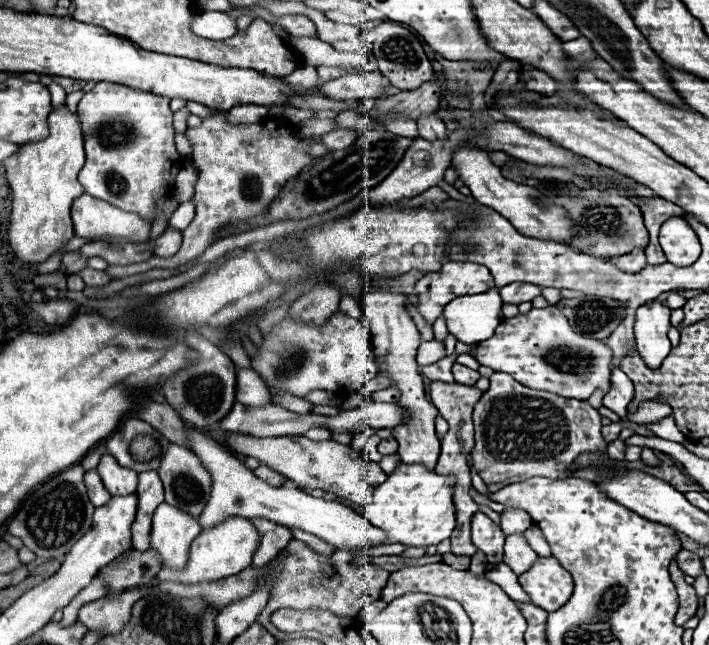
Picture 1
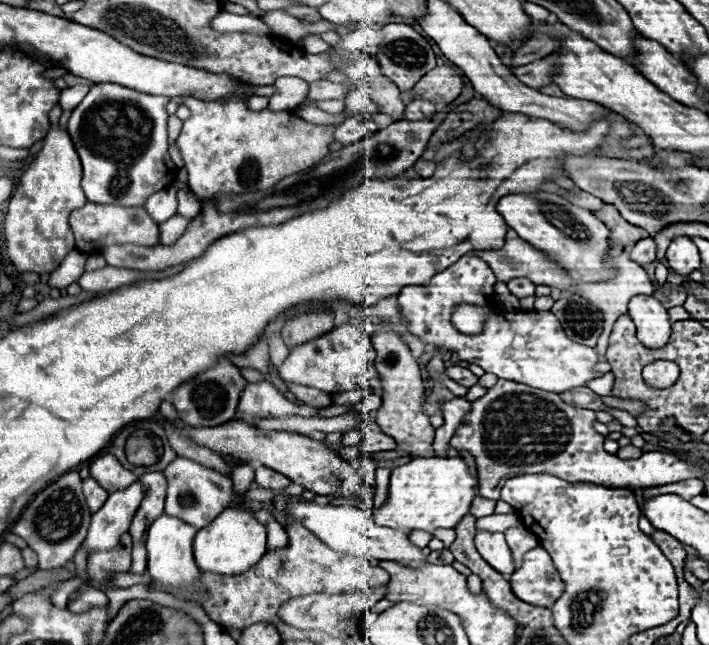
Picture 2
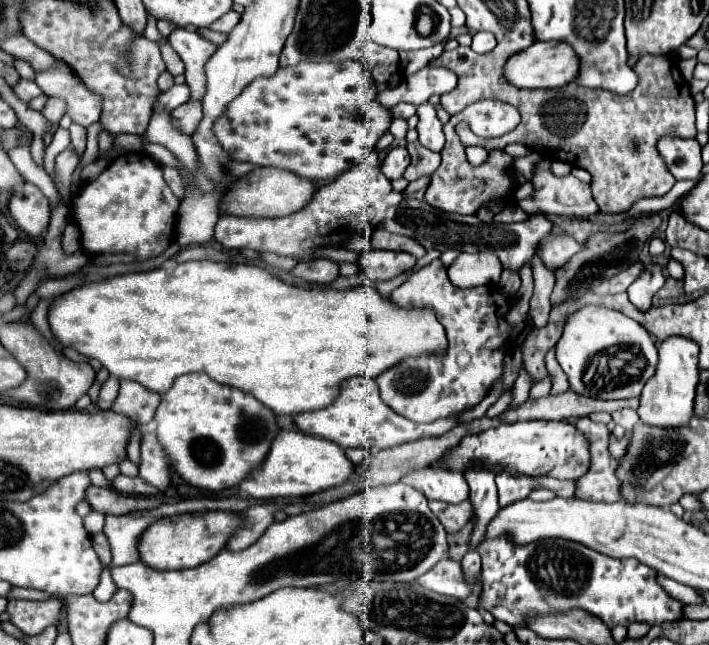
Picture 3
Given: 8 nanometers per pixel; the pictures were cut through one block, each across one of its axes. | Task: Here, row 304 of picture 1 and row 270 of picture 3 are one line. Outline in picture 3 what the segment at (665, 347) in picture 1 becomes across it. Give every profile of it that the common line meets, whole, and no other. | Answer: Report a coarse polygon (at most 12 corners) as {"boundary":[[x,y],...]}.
{"boundary":[[646,264],[628,288],[630,302],[640,310],[652,306],[666,282],[660,264]]}

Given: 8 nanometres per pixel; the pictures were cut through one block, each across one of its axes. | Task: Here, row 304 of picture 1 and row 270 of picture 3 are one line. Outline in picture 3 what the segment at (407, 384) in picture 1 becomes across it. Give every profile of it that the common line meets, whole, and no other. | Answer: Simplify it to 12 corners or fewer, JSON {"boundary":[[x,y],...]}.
{"boundary":[[368,250],[360,268],[372,282],[396,278],[416,258],[406,252]]}

